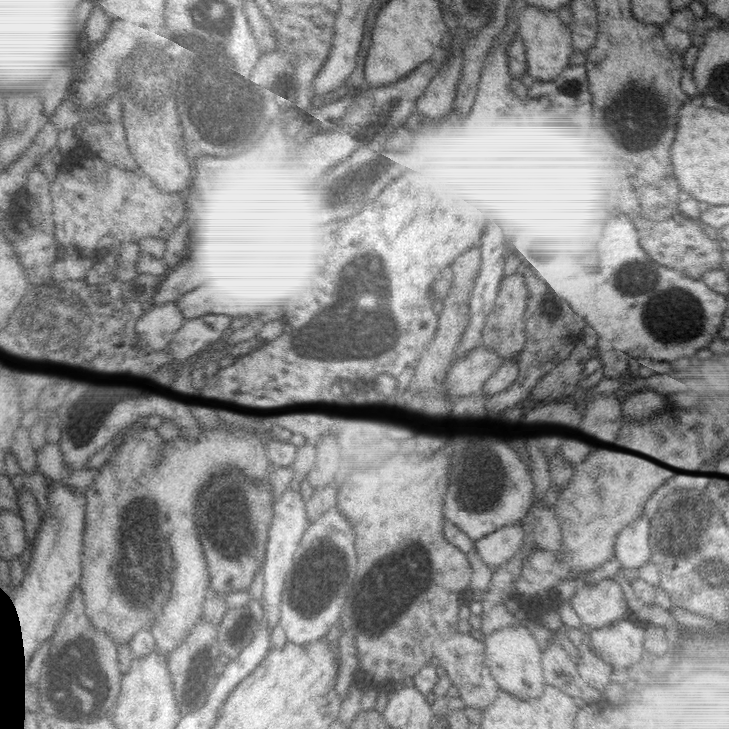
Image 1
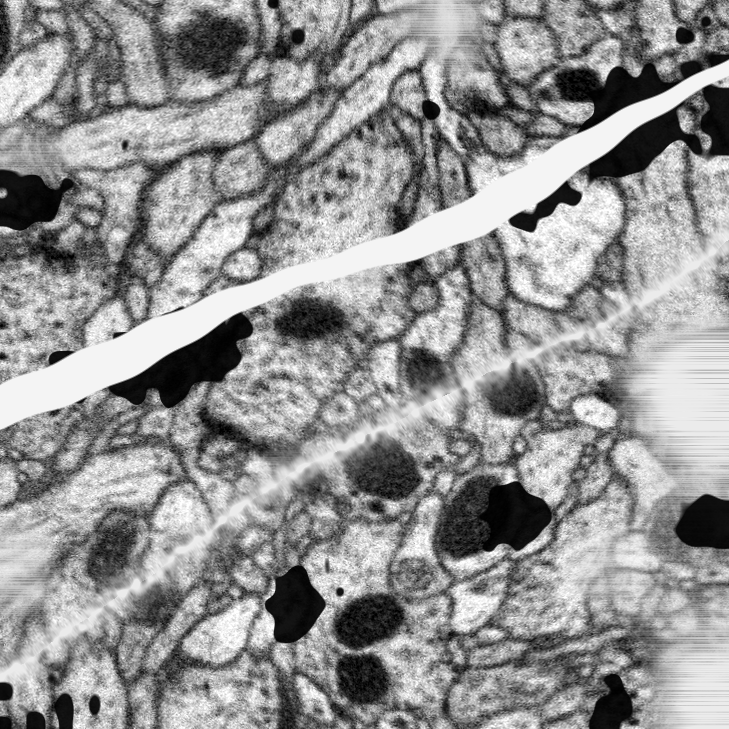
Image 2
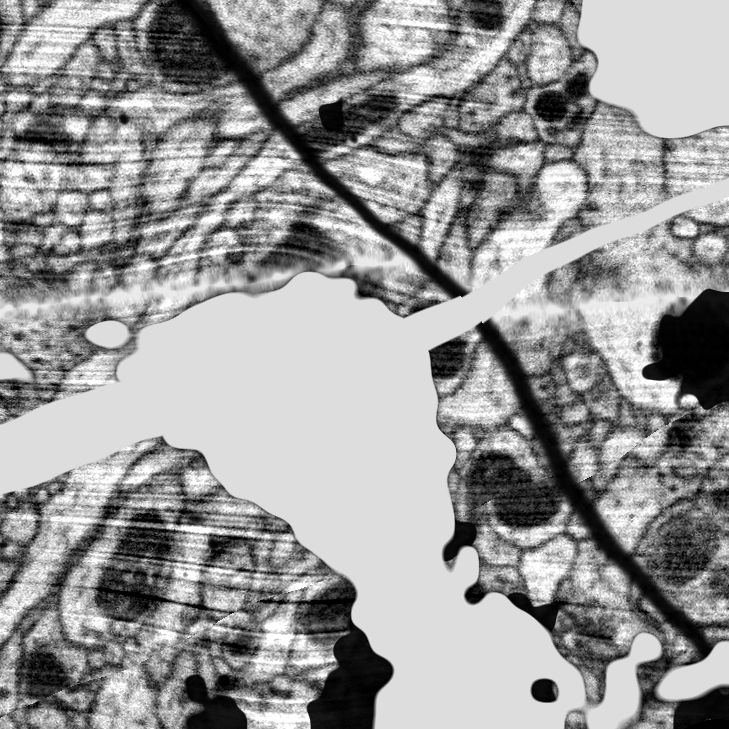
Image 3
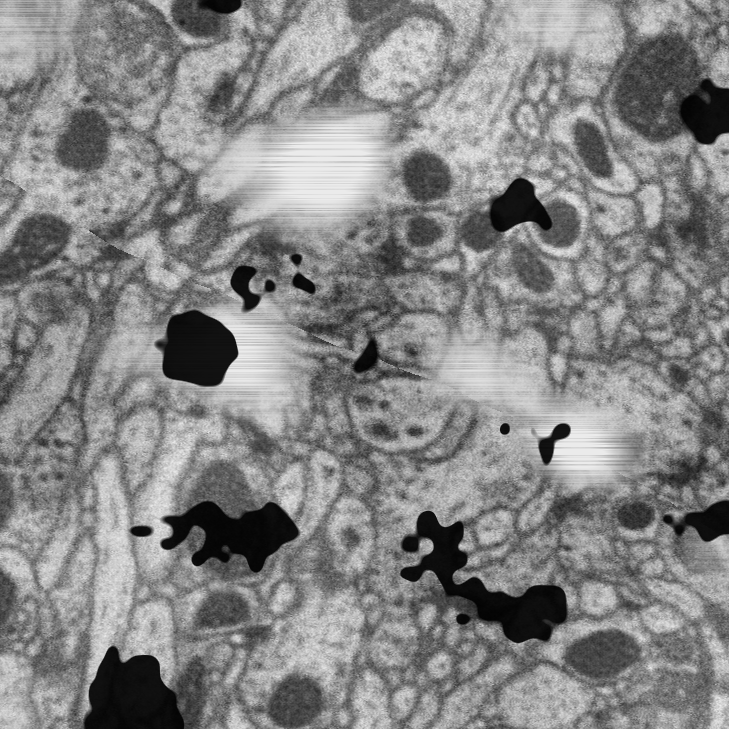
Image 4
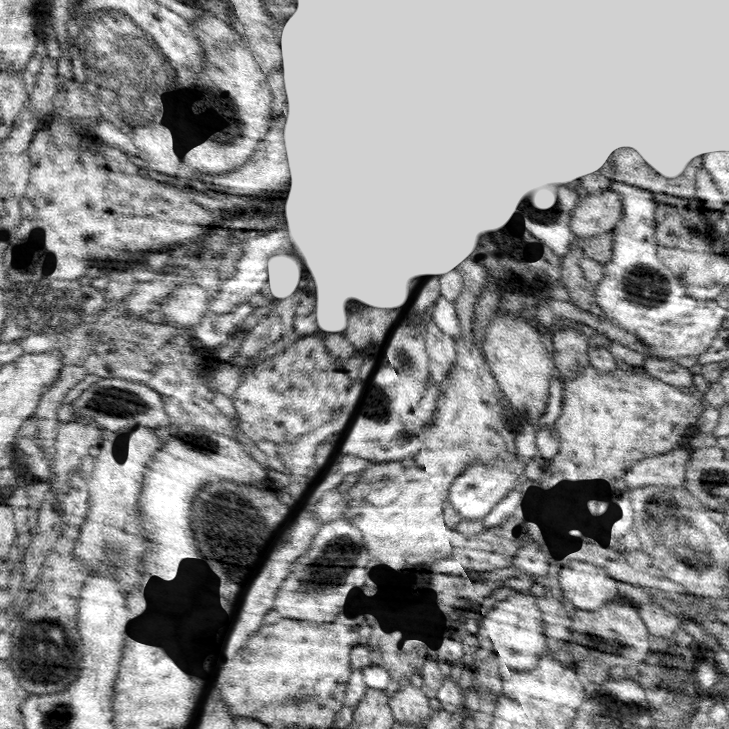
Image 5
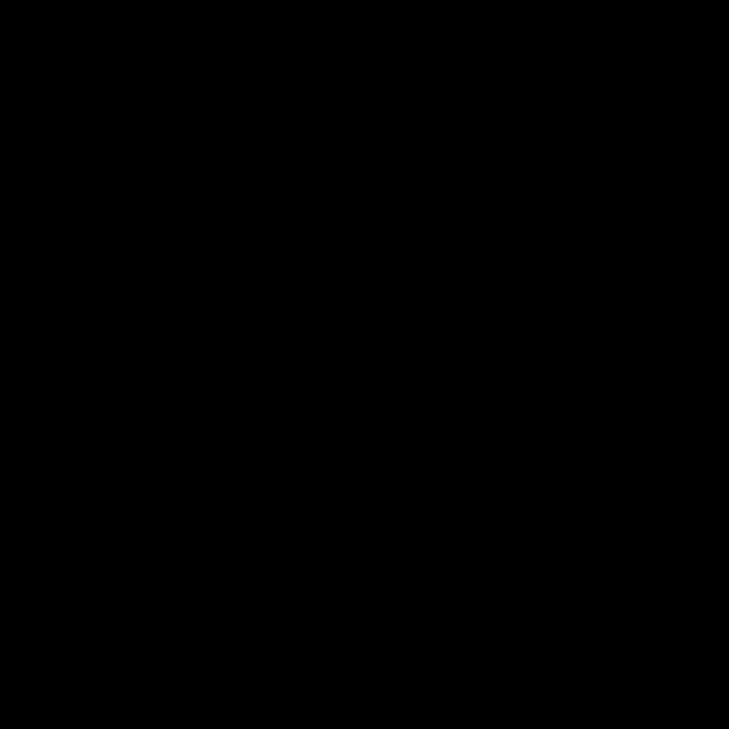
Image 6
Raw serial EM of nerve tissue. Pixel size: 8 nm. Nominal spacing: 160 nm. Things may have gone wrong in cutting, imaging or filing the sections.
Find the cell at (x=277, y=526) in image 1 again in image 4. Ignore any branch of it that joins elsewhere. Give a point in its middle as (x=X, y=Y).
(x=288, y=490)

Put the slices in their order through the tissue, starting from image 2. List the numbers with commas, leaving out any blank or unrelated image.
2, 3, 1, 5, 4

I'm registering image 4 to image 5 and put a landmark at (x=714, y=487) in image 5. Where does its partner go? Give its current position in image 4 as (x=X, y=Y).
(x=713, y=497)

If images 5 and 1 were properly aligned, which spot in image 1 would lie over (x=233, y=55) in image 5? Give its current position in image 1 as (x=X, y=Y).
(x=227, y=14)

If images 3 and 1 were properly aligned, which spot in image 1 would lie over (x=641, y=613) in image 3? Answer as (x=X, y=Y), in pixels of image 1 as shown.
(x=588, y=619)

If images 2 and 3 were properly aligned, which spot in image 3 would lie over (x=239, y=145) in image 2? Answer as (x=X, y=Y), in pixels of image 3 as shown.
(x=217, y=141)

